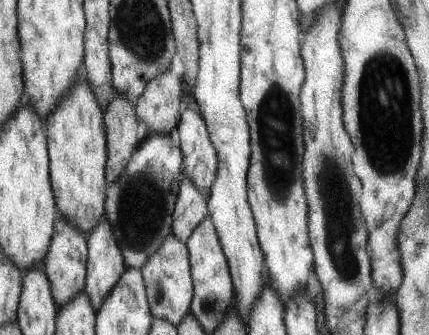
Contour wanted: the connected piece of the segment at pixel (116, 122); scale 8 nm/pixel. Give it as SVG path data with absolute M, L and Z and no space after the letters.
M117 94L103 110L106 141L104 178L106 183L119 179L131 153L138 146L135 104Z

